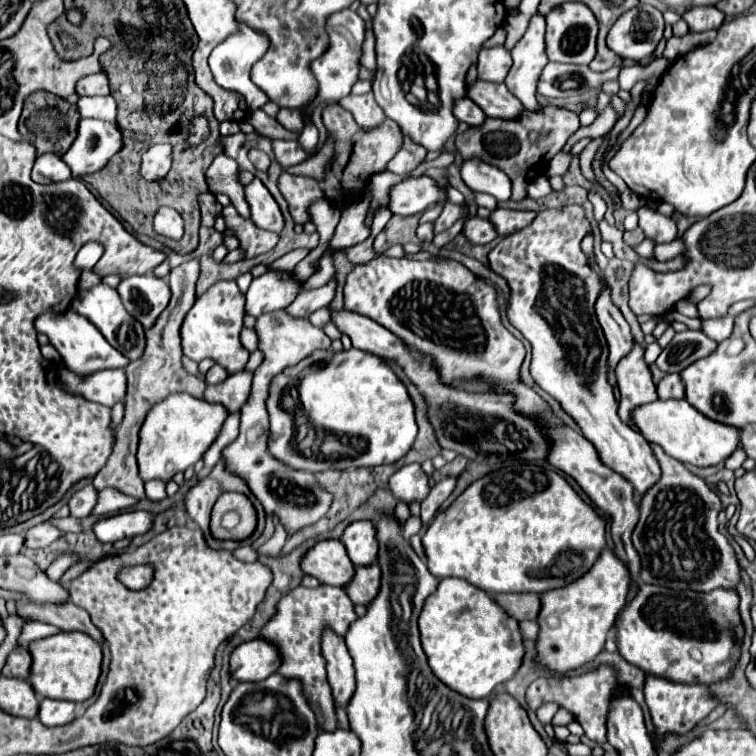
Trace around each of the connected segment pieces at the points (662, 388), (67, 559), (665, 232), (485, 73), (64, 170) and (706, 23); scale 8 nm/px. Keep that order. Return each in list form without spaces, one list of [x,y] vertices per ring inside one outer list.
[[[679,373],[665,375],[657,385],[659,399],[685,399],[685,387]]]
[[[65,553],[65,555],[61,555],[57,561],[53,561],[53,563],[45,569],[45,575],[47,575],[51,581],[59,581],[59,577],[61,577],[73,563],[77,563],[77,561],[79,561],[77,555]]]
[[[641,207],[637,215],[639,215],[639,229],[645,233],[647,239],[655,243],[669,243],[677,237],[677,225],[671,217],[661,215],[659,211],[649,207]]]
[[[493,47],[493,49],[483,49],[479,53],[479,63],[477,63],[477,73],[481,81],[491,81],[491,83],[503,83],[511,69],[511,53],[505,47]]]
[[[45,153],[45,155],[39,155],[35,159],[31,179],[35,183],[49,185],[49,183],[59,183],[59,181],[71,179],[71,171],[69,171],[69,167],[63,163],[63,159],[59,155]]]
[[[693,7],[683,15],[683,21],[689,25],[689,33],[701,33],[707,29],[719,29],[725,15],[715,7]]]

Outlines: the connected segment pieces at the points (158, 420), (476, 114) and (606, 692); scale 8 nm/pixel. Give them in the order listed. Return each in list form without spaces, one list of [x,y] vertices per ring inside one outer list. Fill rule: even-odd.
[[[171,395],[151,407],[139,431],[139,477],[143,481],[169,481],[175,473],[193,467],[215,441],[225,419],[227,411],[223,411],[223,407],[217,403],[207,403],[203,399],[191,399],[191,395]]]
[[[469,97],[459,99],[459,103],[455,103],[453,111],[455,111],[455,117],[459,121],[463,121],[463,123],[467,123],[471,127],[479,127],[487,119],[487,115],[483,113],[483,109],[477,103],[473,103]]]
[[[599,665],[597,669],[593,669],[589,673],[563,677],[563,679],[541,677],[541,679],[535,679],[527,687],[527,705],[531,709],[537,709],[543,703],[555,701],[559,707],[565,707],[567,711],[573,713],[575,721],[583,727],[585,735],[591,741],[603,745],[603,743],[607,743],[607,725],[605,723],[607,723],[607,711],[609,711],[611,699],[613,699],[613,685],[611,683],[617,683],[617,671],[611,665]],[[557,683],[563,683],[563,685],[557,685]]]

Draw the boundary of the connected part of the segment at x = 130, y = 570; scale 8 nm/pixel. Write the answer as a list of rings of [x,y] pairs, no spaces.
[[[127,567],[121,571],[119,579],[131,589],[143,589],[147,587],[147,581],[151,581],[151,567]]]

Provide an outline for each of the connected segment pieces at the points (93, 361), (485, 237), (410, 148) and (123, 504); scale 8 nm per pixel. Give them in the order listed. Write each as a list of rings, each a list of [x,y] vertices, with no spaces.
[[[67,309],[63,313],[42,313],[35,321],[35,329],[38,333],[45,333],[49,337],[49,343],[59,351],[65,367],[79,375],[95,373],[101,369],[127,367],[127,363],[129,363],[129,359],[125,355],[121,355],[117,349],[113,349],[103,339],[103,335],[99,335],[99,329],[93,323],[87,323],[87,319],[83,319],[79,313],[75,313],[71,309]]]
[[[481,217],[467,219],[465,227],[463,227],[463,233],[471,243],[479,243],[479,245],[491,243],[497,237],[497,231],[495,231],[493,223],[489,219],[481,219]]]
[[[405,137],[405,143],[403,143],[403,149],[395,155],[395,159],[387,165],[387,169],[395,175],[401,175],[401,177],[409,177],[413,169],[417,169],[417,165],[425,159],[427,151],[423,147],[419,147],[417,143],[411,143],[411,139]]]
[[[101,491],[97,495],[97,505],[93,507],[91,515],[97,515],[97,517],[103,517],[103,515],[109,515],[109,513],[115,513],[115,511],[121,511],[121,509],[127,509],[127,507],[133,507],[137,501],[135,499],[127,499],[127,495],[119,495],[119,491]]]

